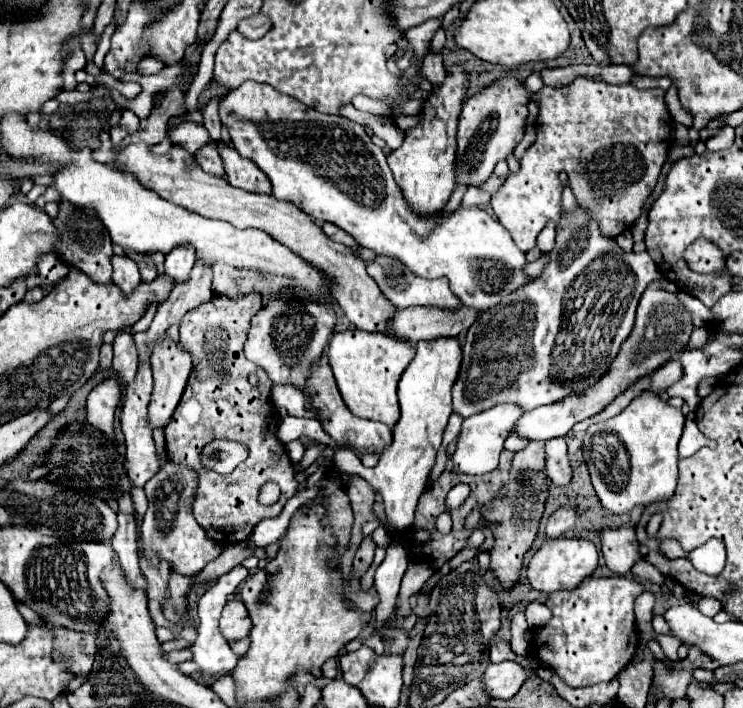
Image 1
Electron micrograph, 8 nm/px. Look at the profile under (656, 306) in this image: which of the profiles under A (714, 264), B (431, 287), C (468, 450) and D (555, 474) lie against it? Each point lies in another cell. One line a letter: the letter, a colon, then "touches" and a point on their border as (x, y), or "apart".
A: apart
B: apart
C: touches (515, 422)
D: touches (554, 437)

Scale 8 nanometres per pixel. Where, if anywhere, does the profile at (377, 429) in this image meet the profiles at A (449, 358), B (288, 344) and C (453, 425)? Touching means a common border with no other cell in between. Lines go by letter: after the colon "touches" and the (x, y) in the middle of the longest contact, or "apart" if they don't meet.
A: touches (390, 444)
B: touches (309, 377)
C: apart

